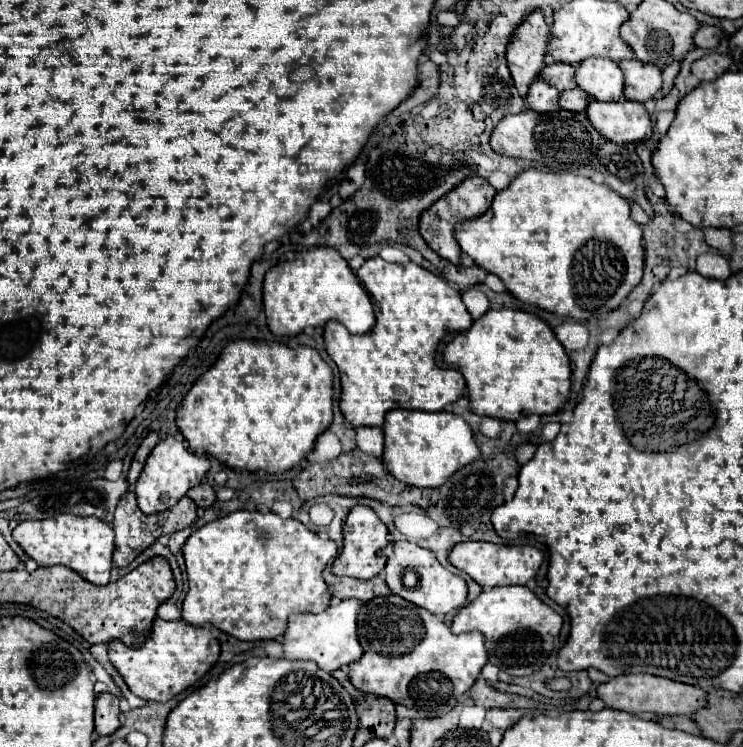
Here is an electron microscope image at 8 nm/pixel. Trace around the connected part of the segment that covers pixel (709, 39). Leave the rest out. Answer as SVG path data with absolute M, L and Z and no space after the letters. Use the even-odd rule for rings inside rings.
M701 26L695 36L693 36L693 42L695 46L699 48L715 48L719 44L719 40L723 38L723 32L715 26Z

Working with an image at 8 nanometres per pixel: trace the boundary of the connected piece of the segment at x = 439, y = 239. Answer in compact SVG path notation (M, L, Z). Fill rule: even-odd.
M471 176L465 182L461 182L459 186L455 186L455 190L447 192L447 196L439 198L435 204L431 204L431 208L423 210L421 218L419 218L419 232L423 236L423 240L445 260L453 262L453 264L461 264L461 248L455 240L455 224L461 220L471 220L477 218L481 214L485 214L485 210L491 206L495 196L495 188L479 176ZM433 230L439 230L439 236L433 234Z

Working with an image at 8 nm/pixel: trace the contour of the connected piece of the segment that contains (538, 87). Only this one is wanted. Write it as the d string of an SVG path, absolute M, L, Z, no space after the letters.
M535 80L531 86L529 86L529 94L525 96L529 108L533 112L553 112L559 108L557 100L559 100L559 90L555 90L553 86L549 86L547 82L543 80Z

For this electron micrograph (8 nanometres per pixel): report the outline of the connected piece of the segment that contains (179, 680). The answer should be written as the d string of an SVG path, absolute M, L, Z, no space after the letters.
M157 618L153 622L151 634L147 642L131 650L121 640L111 640L109 644L109 660L123 676L129 690L149 702L167 702L193 686L219 658L219 642L207 628L191 626L183 620L165 622Z

